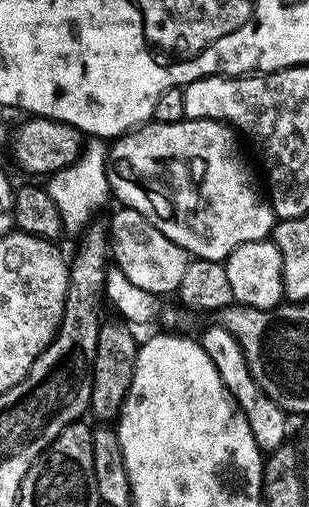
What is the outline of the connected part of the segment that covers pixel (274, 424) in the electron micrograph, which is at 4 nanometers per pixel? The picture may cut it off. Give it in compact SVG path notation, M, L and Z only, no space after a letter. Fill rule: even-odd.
M222 326L214 327L205 329L203 336L201 335L205 354L209 354L209 358L213 358L213 366L217 366L217 374L221 374L221 382L229 390L236 406L245 414L245 418L249 422L249 430L253 430L253 438L257 442L260 452L273 453L282 444L288 443L288 413L284 412L281 406L277 406L277 402L273 402L273 398L269 398L269 394L265 394L265 390L261 390L261 386L257 386L257 382L253 382L253 374L249 372L249 362L245 362L245 354L241 350L237 338L233 338L233 334L229 334L229 330L225 330Z

